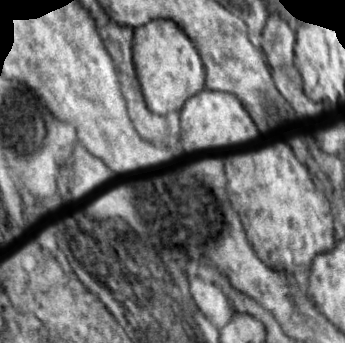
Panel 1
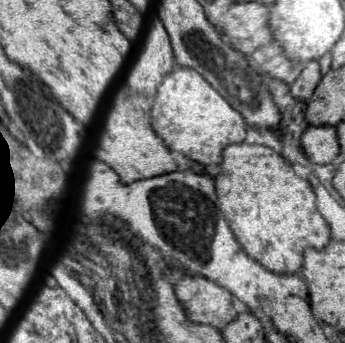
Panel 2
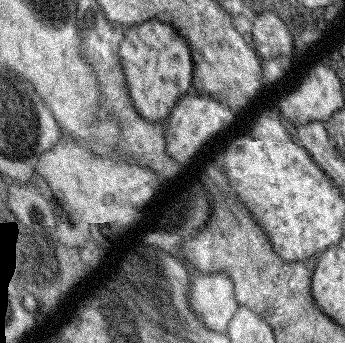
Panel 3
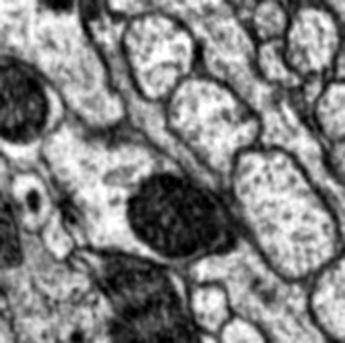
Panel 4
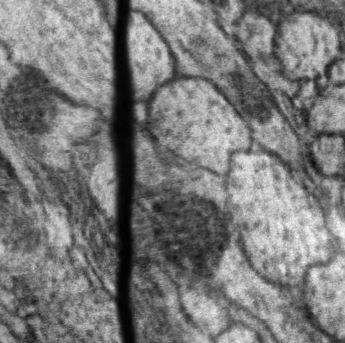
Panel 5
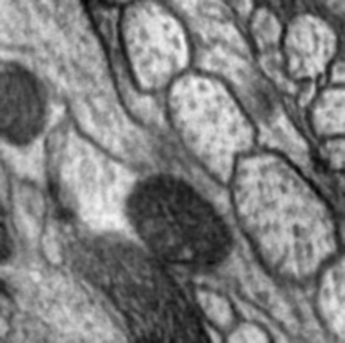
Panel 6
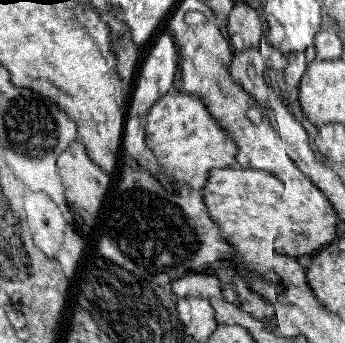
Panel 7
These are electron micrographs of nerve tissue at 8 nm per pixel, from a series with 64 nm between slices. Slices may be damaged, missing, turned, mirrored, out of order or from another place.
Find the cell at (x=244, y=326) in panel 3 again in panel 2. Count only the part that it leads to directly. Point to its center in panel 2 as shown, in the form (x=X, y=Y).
(x=247, y=334)

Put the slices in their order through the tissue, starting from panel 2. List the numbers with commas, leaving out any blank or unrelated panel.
2, 5, 1, 6, 7, 4, 3

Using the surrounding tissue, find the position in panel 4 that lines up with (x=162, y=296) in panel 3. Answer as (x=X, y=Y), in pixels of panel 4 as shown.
(x=163, y=312)

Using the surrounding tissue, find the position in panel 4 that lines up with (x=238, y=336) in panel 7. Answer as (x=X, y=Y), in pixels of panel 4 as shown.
(x=253, y=331)

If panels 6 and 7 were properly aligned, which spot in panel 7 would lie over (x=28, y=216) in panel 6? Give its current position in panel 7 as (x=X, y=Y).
(x=45, y=228)

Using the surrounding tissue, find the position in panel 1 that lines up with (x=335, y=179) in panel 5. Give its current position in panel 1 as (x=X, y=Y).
(x=336, y=158)

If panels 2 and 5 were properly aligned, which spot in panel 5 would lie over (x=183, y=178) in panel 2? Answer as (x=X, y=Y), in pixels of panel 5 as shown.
(x=192, y=189)

